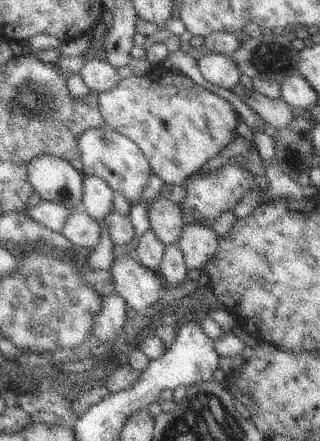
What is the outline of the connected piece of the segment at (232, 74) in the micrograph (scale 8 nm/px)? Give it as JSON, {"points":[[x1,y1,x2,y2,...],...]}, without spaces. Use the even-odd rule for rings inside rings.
{"points":[[199,52,198,65,205,80,228,91,239,85,240,74,234,61,223,54]]}

